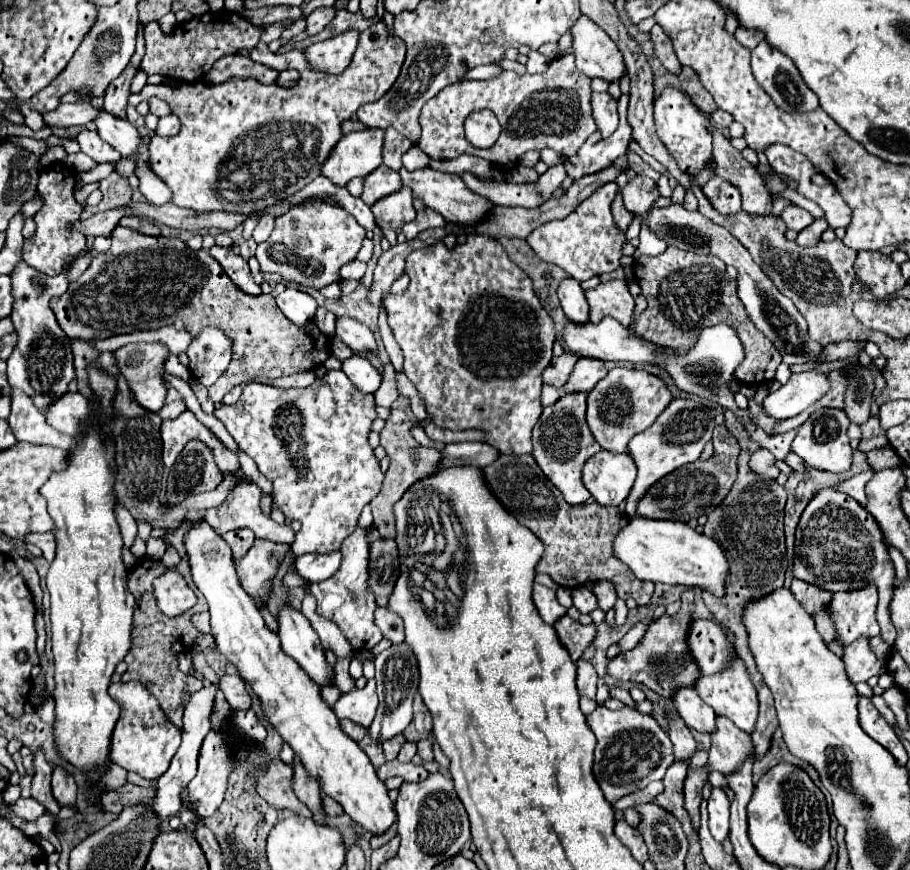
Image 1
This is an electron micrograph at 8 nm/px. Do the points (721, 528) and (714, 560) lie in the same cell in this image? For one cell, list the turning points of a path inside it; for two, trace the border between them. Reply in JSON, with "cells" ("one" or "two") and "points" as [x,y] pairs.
{"cells":"two","points":[[725,586],[729,562],[718,542],[704,533]]}

